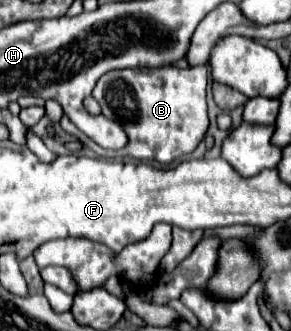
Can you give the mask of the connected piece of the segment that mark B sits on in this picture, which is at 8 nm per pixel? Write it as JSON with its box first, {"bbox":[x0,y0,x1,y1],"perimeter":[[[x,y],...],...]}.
{"bbox":[61,66,209,164],"perimeter":[[[207,66],[193,68],[127,68],[113,70],[99,78],[93,96],[101,104],[103,114],[117,120],[129,136],[127,148],[121,152],[105,152],[99,144],[91,142],[89,136],[83,136],[71,120],[61,118],[61,128],[79,138],[87,148],[91,148],[97,156],[129,156],[135,160],[157,160],[161,164],[169,164],[171,160],[191,154],[201,142],[209,118],[205,104],[205,88],[207,88]]]}

